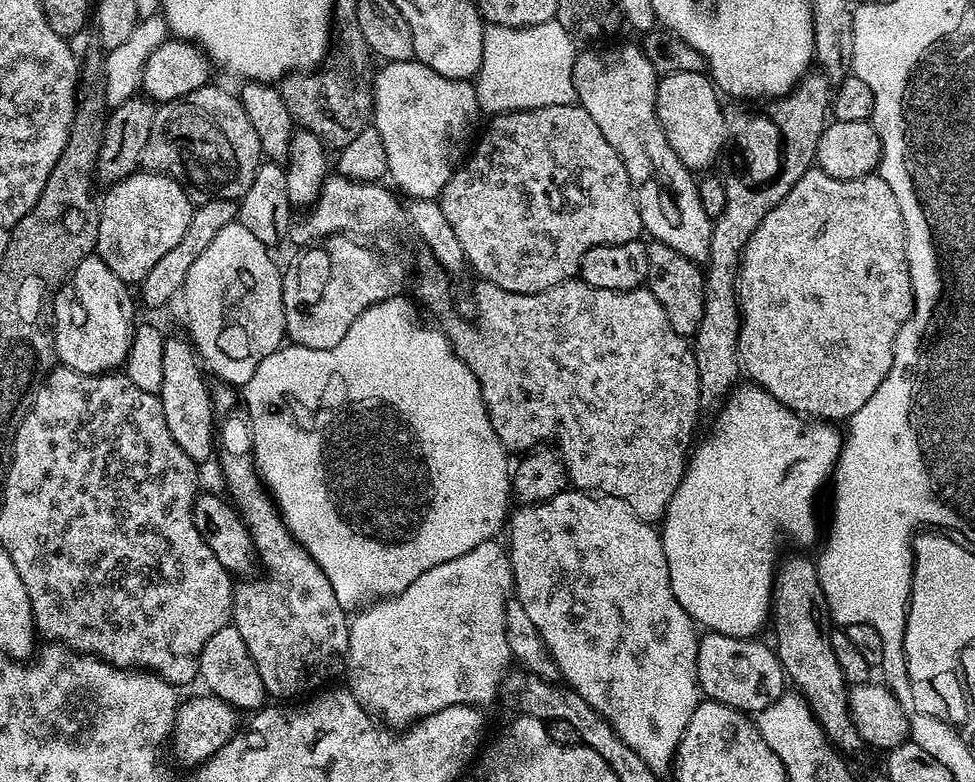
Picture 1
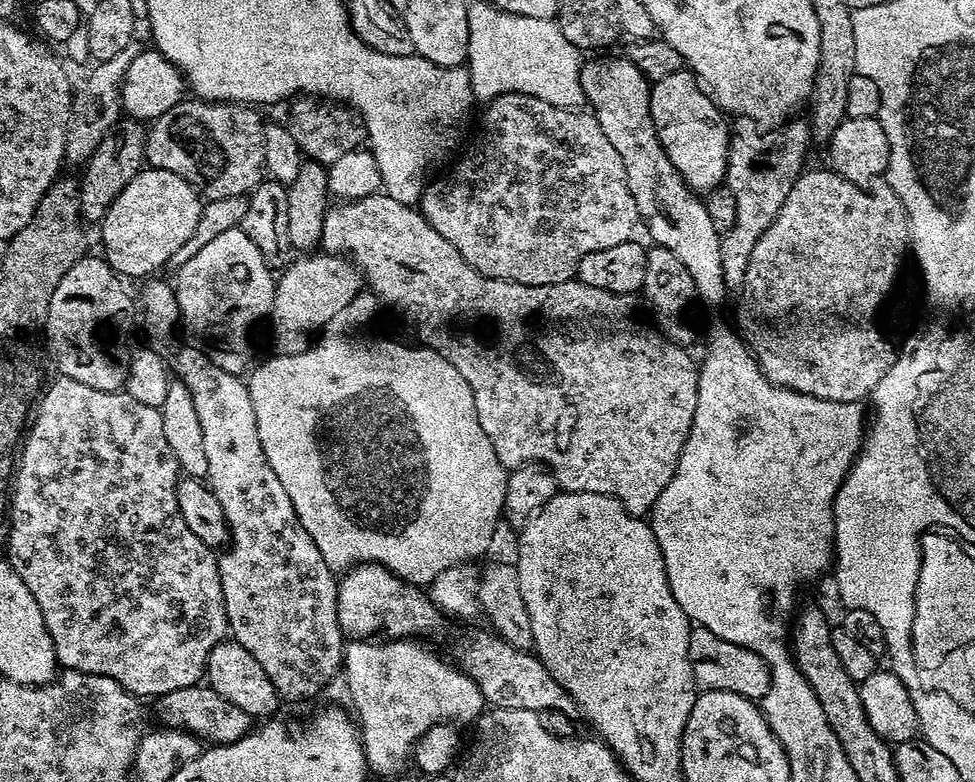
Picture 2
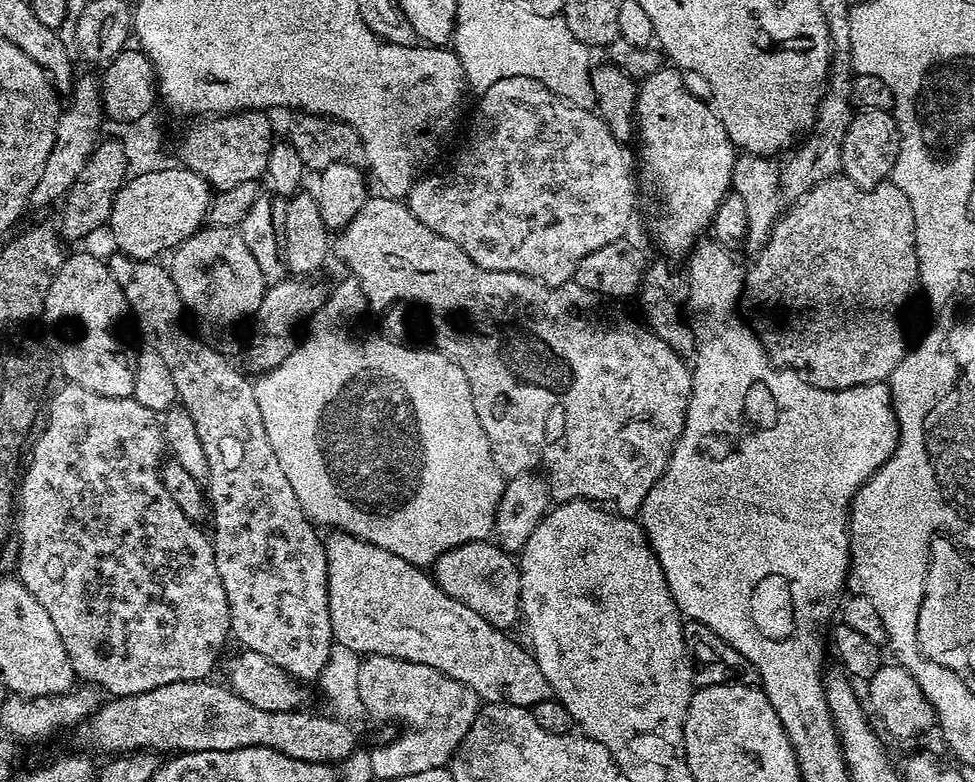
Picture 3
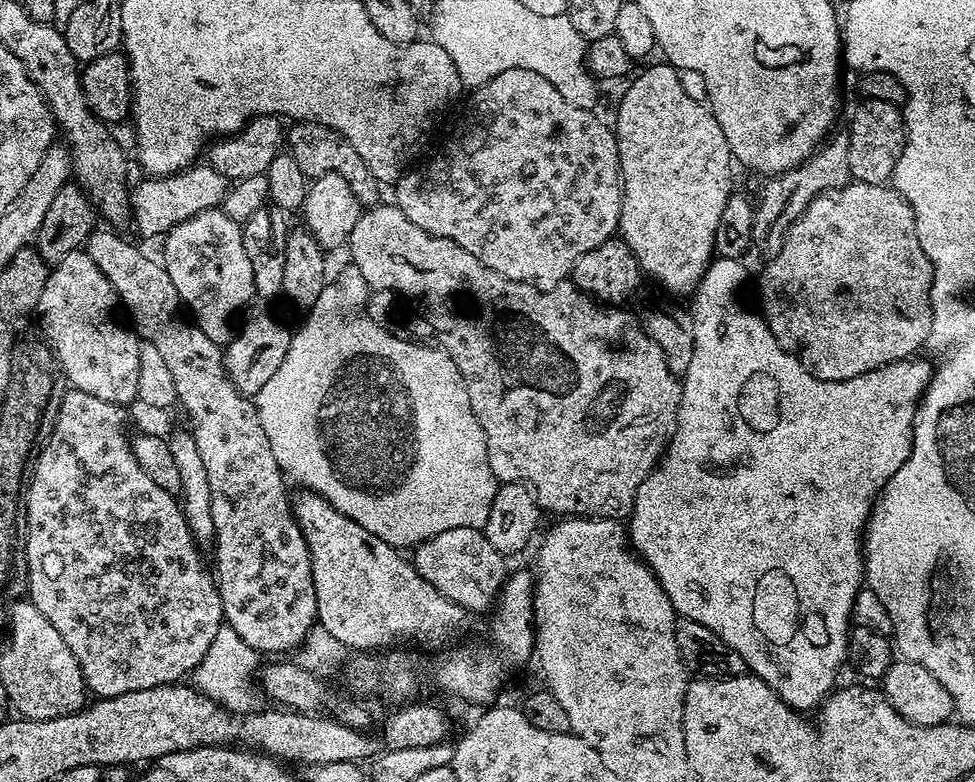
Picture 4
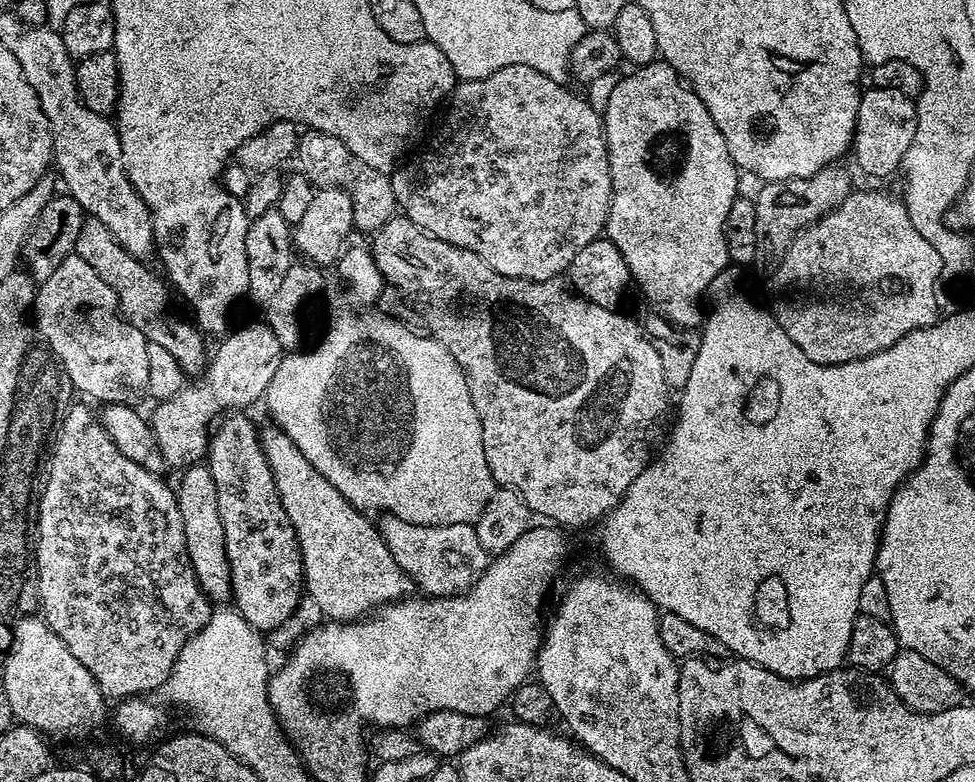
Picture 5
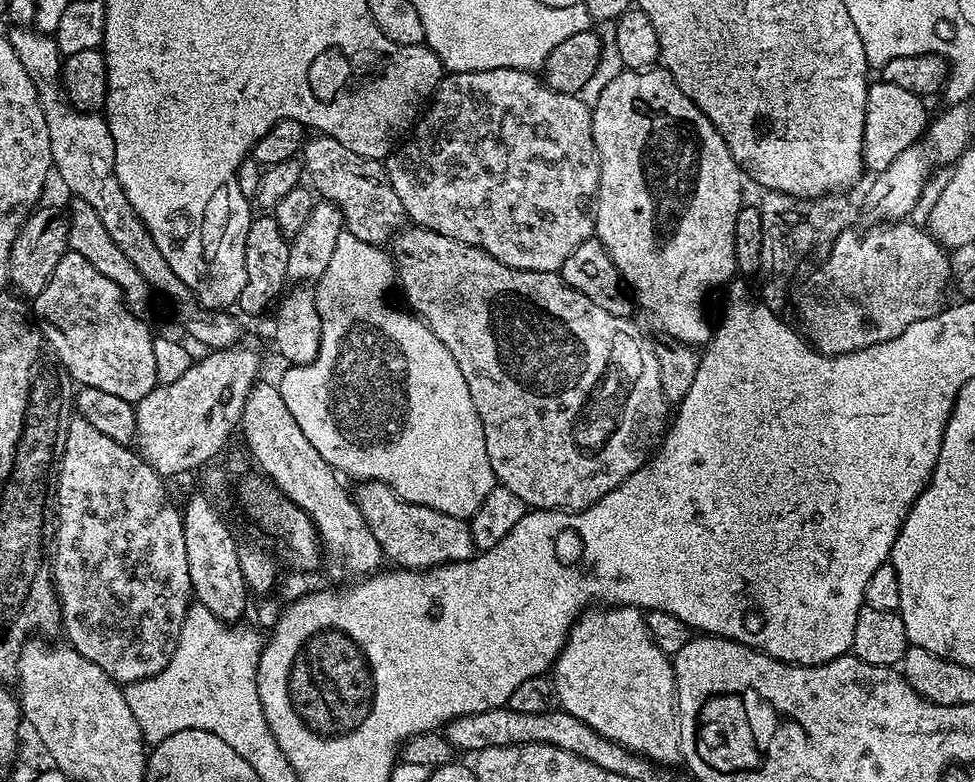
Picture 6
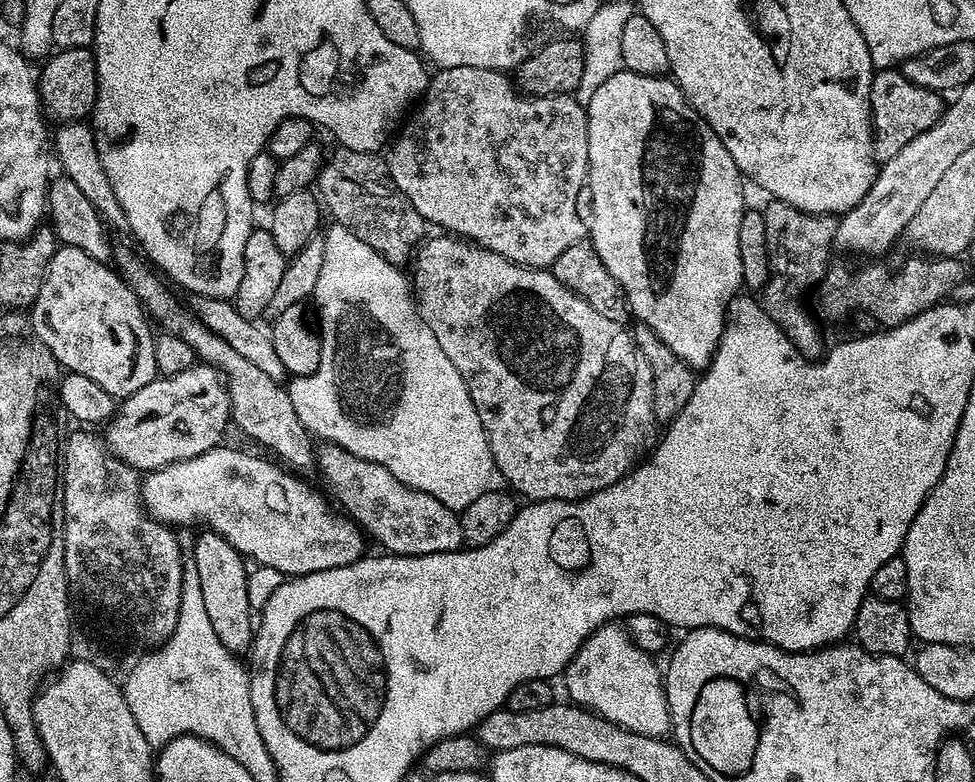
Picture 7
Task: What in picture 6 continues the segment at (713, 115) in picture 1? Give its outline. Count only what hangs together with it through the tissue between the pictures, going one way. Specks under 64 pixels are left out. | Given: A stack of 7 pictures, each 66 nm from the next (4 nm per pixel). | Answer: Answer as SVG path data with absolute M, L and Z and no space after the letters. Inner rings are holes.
M653 66L643 70L625 70L614 78L614 82L606 85L606 90L598 94L598 102L591 105L592 129L594 130L594 146L598 150L598 162L600 163L600 181L596 187L594 197L594 236L606 246L610 258L614 258L614 264L618 266L620 276L625 285L630 289L635 303L640 304L660 323L660 328L665 337L681 340L684 344L693 346L707 345L713 331L713 325L708 325L708 316L704 313L704 299L715 288L723 289L737 275L736 259L734 258L734 222L738 222L738 214L742 207L740 201L740 180L742 173L740 167L734 162L722 134L694 106L686 94L672 80L672 76L663 66Z

